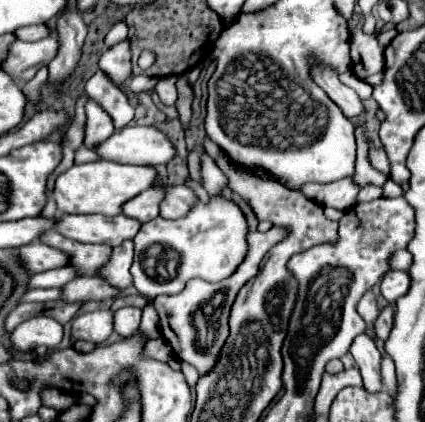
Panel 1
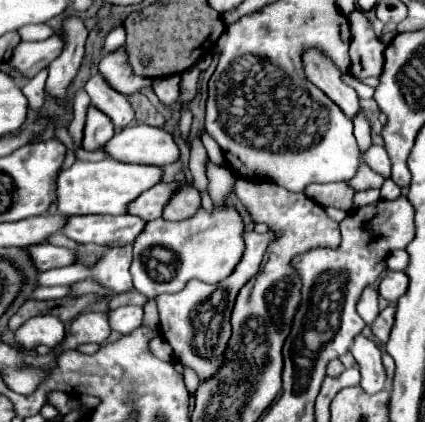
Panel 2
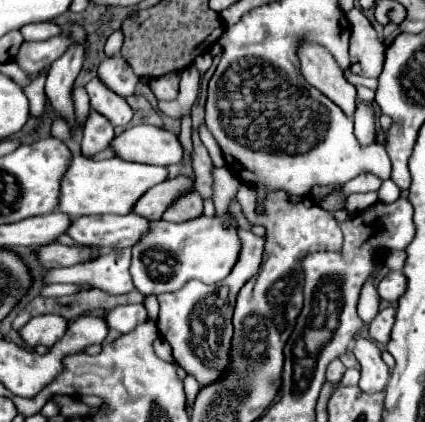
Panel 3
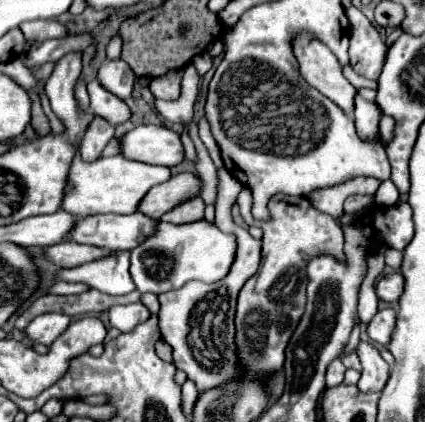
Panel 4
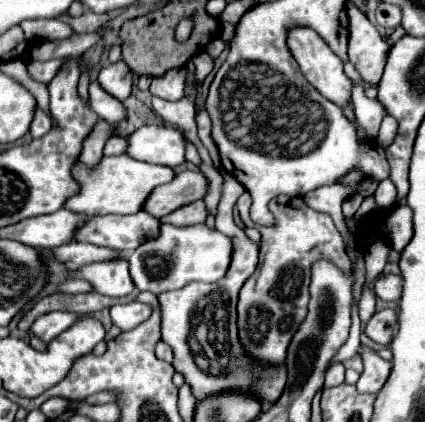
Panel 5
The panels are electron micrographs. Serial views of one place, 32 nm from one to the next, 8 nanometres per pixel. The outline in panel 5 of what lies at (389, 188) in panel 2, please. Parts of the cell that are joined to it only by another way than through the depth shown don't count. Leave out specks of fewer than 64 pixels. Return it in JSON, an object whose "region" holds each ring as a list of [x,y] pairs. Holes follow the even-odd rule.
{"region":[[[388,178],[380,181],[374,193],[374,199],[380,209],[390,208],[397,196],[397,190],[393,182]]]}

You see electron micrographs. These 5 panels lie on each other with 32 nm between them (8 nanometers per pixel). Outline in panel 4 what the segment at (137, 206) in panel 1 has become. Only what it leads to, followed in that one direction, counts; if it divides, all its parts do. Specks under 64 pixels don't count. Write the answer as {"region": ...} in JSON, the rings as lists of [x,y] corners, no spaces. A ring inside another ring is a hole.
{"region":[[[178,174],[164,184],[154,186],[138,204],[138,212],[150,216],[152,220],[160,220],[164,212],[186,200],[188,196],[196,196],[200,190],[200,182],[196,174]]]}

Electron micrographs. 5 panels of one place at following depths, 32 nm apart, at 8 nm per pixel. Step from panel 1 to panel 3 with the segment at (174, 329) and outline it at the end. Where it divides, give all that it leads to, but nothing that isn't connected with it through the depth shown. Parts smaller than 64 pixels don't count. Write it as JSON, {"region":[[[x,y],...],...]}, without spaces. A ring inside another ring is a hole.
{"region":[[[238,229],[238,235],[242,240],[240,260],[232,268],[232,272],[218,282],[216,286],[206,286],[200,280],[188,282],[180,292],[170,292],[164,296],[158,296],[160,302],[160,318],[158,318],[158,330],[162,332],[164,340],[174,350],[174,362],[180,364],[188,374],[196,376],[196,380],[202,384],[208,384],[208,380],[216,380],[220,372],[224,372],[224,364],[228,364],[228,344],[232,340],[232,312],[234,302],[240,292],[240,288],[256,276],[266,236],[256,236],[251,231]]]}

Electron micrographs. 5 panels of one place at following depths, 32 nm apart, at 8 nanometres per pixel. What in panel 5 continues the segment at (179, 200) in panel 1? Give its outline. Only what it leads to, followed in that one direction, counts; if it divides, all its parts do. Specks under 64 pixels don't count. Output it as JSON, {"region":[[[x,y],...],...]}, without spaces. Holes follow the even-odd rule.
{"region":[[[196,200],[192,204],[186,204],[166,216],[168,224],[174,226],[188,226],[188,224],[200,224],[206,220],[206,204],[202,200]]]}

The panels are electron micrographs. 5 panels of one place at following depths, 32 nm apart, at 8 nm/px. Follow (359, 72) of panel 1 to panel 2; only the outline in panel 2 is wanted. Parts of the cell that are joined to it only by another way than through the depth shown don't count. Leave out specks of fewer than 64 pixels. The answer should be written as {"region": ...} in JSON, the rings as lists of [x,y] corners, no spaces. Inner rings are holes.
{"region":[[[362,12],[350,14],[350,72],[354,76],[380,76],[384,68],[384,44],[374,30],[366,28],[366,16]]]}

